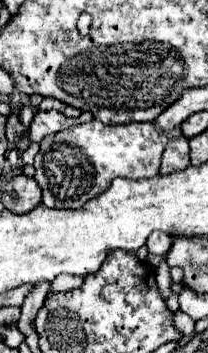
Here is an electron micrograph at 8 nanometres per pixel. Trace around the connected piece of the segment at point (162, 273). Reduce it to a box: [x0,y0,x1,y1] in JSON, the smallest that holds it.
[157,257,171,299]

